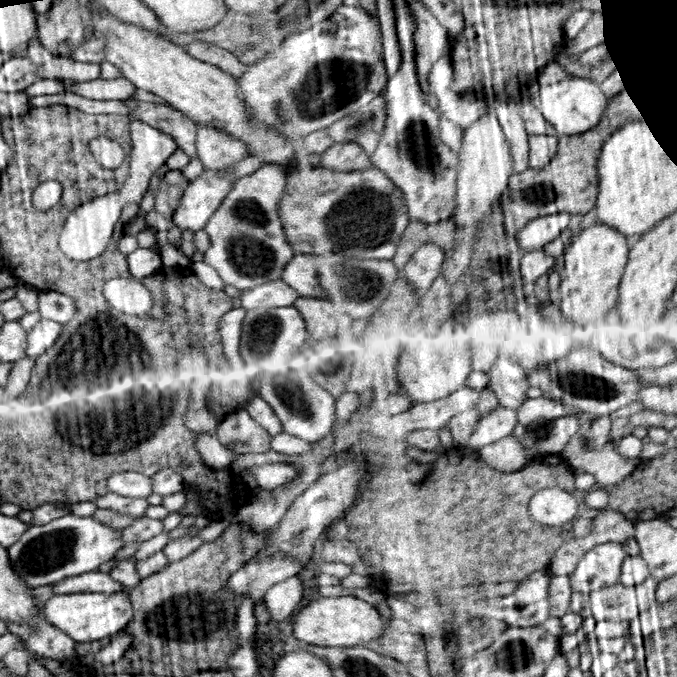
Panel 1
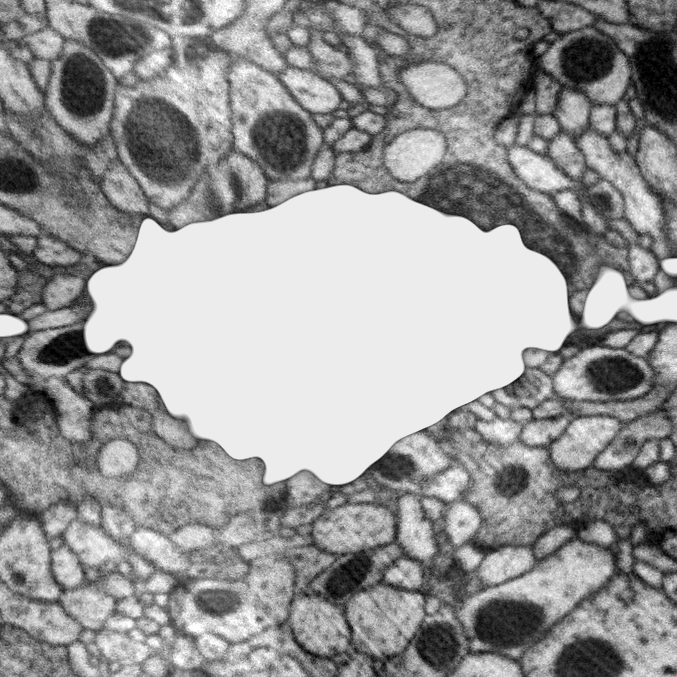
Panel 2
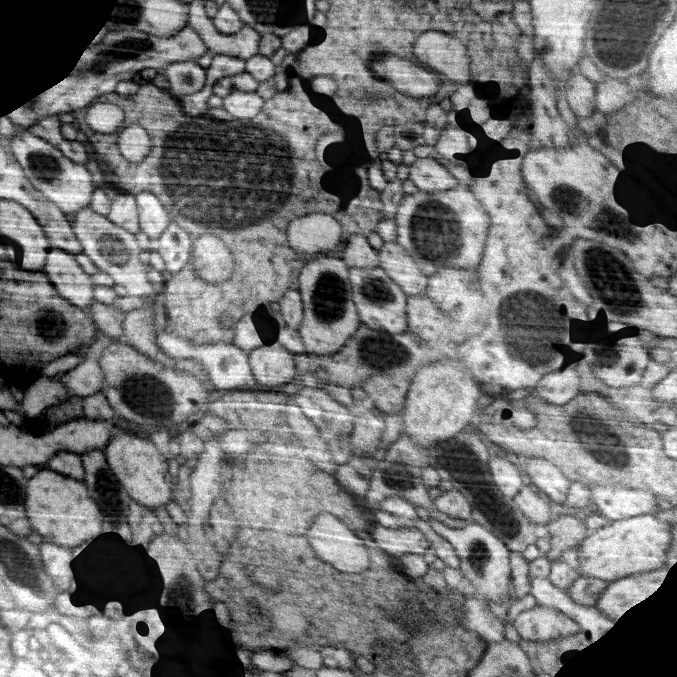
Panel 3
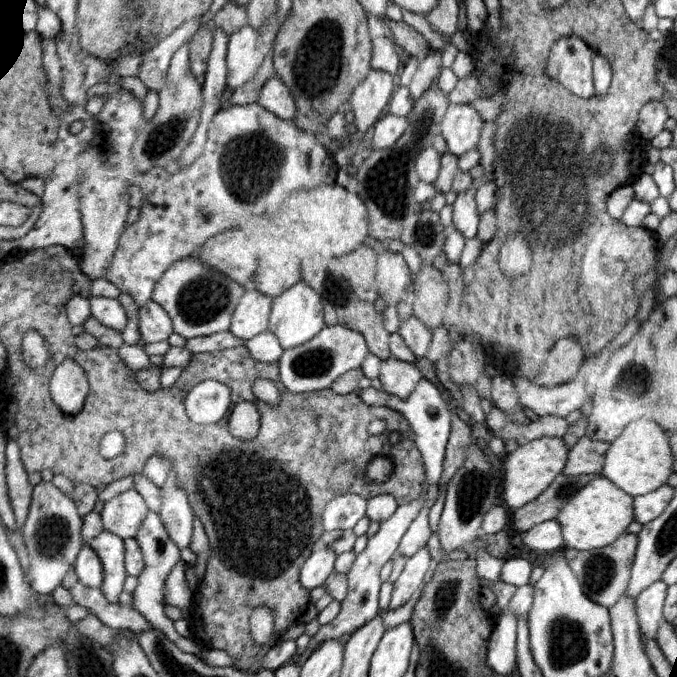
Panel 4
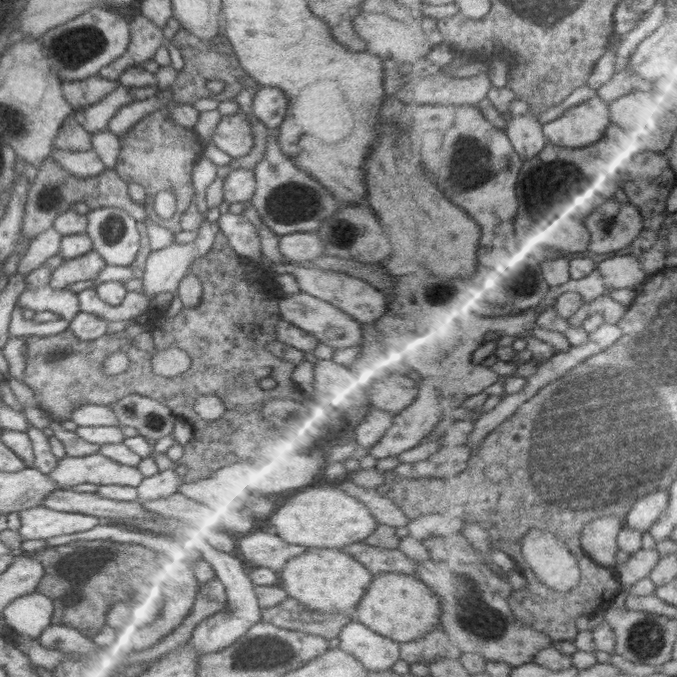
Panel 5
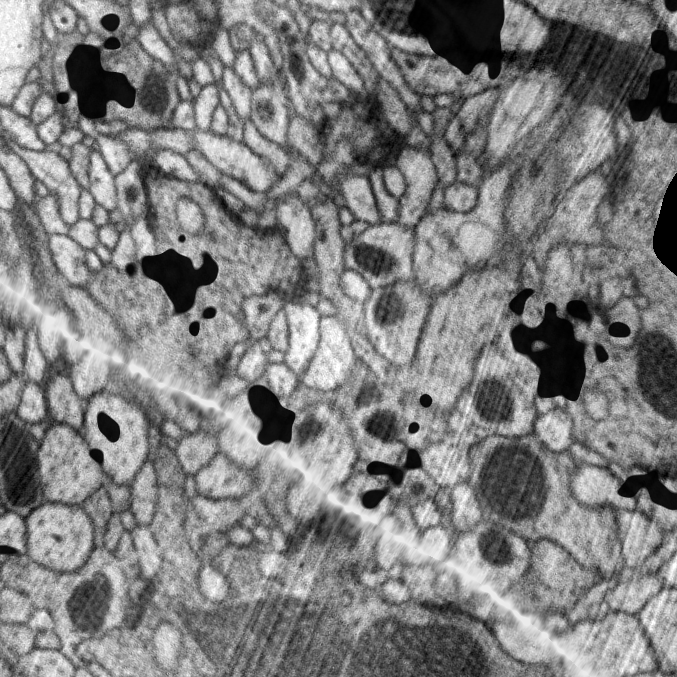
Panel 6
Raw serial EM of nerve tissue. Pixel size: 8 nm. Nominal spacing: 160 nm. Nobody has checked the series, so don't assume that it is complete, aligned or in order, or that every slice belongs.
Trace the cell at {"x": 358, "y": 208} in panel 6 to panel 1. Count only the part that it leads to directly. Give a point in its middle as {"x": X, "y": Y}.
{"x": 201, "y": 200}

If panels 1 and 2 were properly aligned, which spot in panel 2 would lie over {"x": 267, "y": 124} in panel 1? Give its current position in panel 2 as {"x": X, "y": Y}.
{"x": 201, "y": 14}

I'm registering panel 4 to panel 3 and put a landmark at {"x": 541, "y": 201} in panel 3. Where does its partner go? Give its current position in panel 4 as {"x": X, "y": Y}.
{"x": 132, "y": 216}

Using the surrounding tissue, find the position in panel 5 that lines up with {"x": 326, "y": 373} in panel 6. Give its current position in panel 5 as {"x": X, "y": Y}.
{"x": 364, "y": 311}

